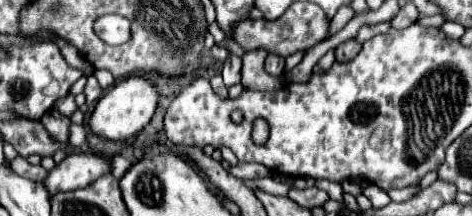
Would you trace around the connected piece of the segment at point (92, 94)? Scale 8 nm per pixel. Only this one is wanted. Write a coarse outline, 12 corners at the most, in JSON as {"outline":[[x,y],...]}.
{"outline":[[89,74],[85,96],[87,104],[93,104],[103,94],[95,76]]}

